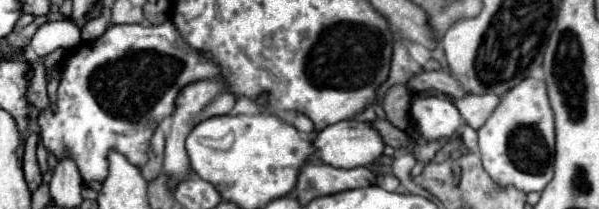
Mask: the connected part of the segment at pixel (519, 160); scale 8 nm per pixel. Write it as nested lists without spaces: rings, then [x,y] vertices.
[[[524,79],[514,89],[510,89],[502,97],[496,111],[478,129],[478,145],[480,145],[480,157],[484,163],[484,169],[496,183],[512,185],[524,193],[530,193],[530,191],[540,193],[552,179],[552,163],[554,163],[554,115],[548,103],[544,83],[534,79]]]

